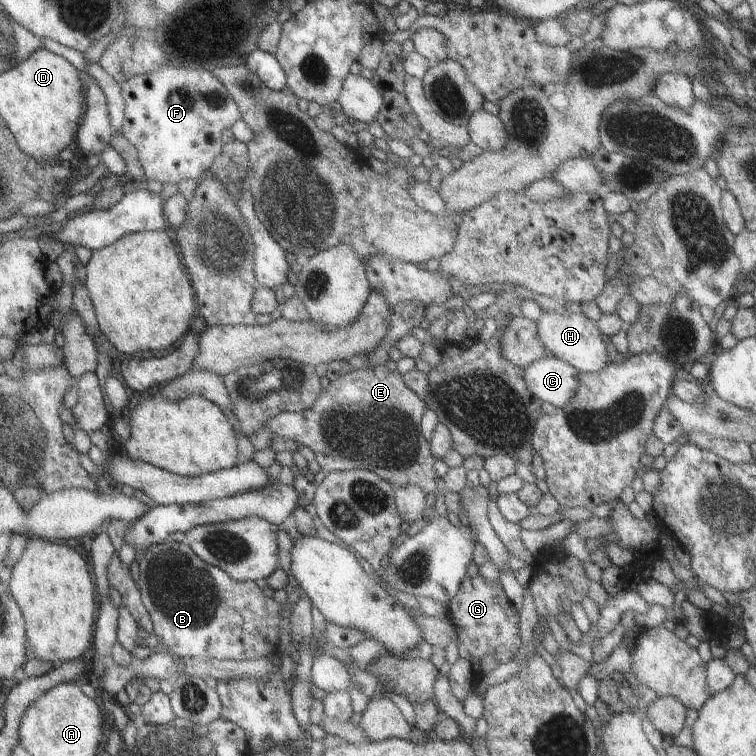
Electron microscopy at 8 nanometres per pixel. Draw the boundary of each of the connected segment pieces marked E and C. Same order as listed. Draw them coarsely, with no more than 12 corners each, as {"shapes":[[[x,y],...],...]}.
{"shapes":[[[386,364],[351,370],[268,430],[321,475],[438,488],[426,400]],[[556,357],[523,368],[529,391],[560,408],[579,387],[579,370]]]}

